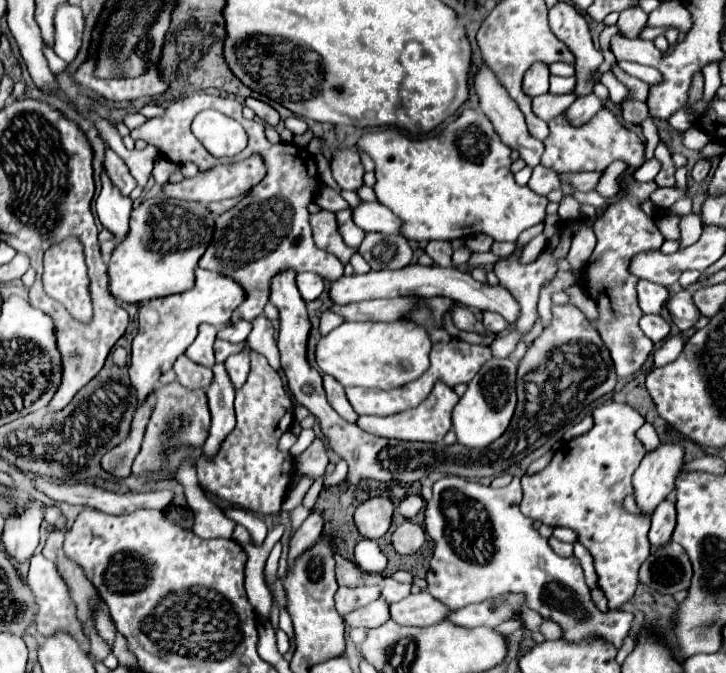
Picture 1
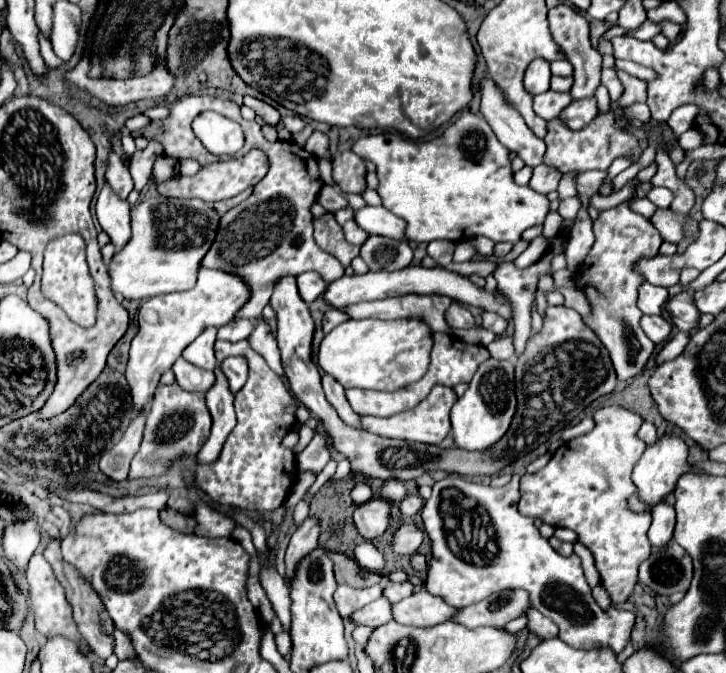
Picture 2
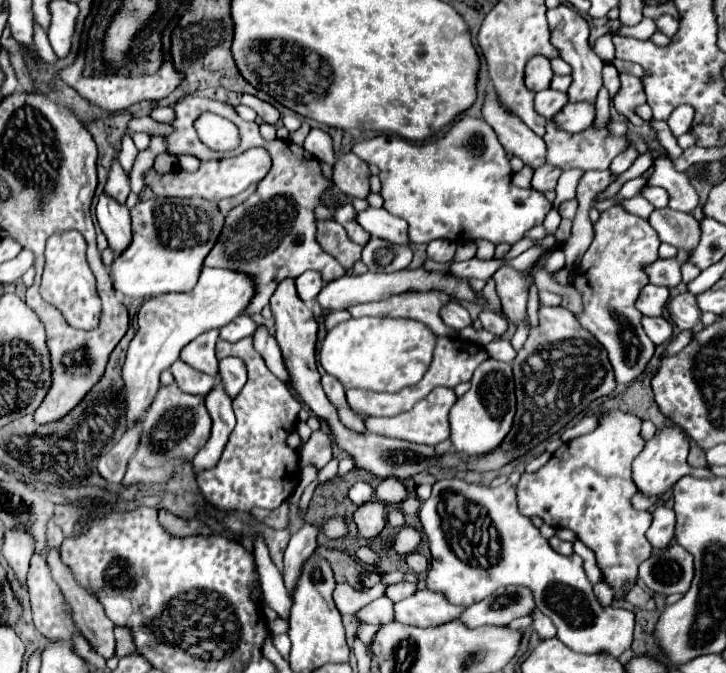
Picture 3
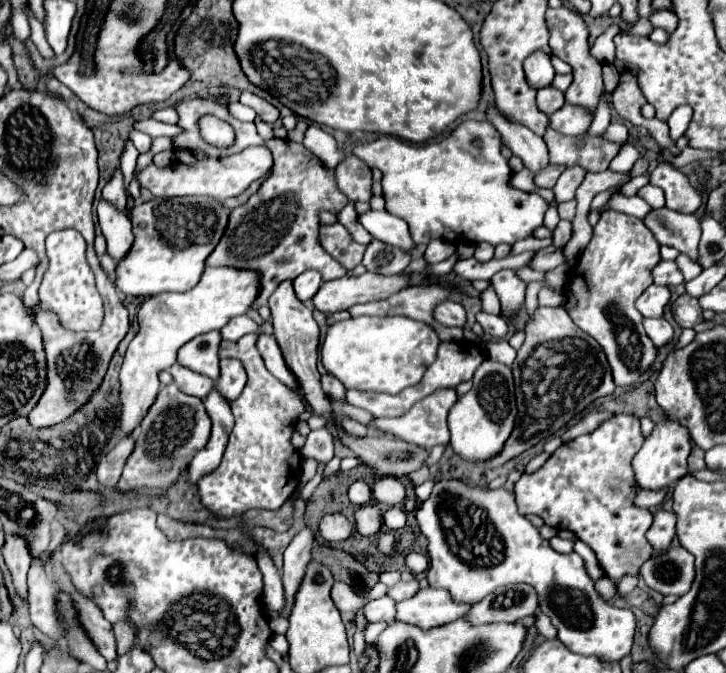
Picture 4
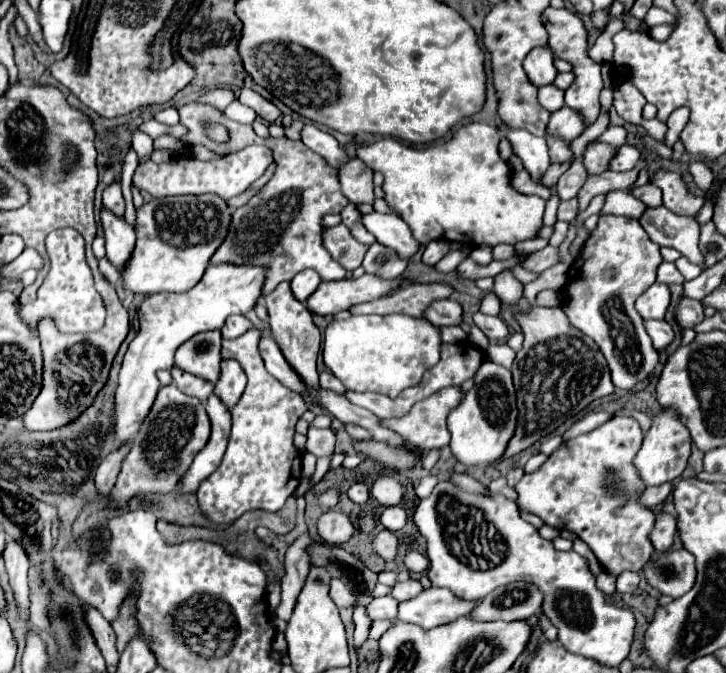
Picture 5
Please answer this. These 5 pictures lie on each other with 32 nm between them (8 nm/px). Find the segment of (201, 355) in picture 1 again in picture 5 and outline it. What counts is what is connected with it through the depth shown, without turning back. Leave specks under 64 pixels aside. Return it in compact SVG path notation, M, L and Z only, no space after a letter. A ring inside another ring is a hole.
M220 330L200 332L192 336L176 350L176 366L210 382L216 382L220 378L222 362L220 342L222 342Z

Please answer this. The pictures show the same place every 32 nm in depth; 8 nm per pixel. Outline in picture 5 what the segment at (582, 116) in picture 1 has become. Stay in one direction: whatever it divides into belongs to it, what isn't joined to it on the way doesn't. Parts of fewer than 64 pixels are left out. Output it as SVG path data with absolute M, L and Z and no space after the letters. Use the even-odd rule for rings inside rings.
M564 106L562 110L556 110L548 122L548 132L556 134L564 140L574 140L584 130L586 130L584 118L580 116L580 112L574 112L574 108L568 108L568 106Z

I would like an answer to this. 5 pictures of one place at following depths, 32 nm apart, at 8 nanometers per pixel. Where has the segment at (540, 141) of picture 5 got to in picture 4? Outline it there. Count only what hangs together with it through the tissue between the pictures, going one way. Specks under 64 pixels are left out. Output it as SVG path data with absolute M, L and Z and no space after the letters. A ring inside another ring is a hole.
M490 106L486 110L486 118L498 130L502 144L514 156L518 156L526 168L530 168L532 172L538 172L544 166L548 166L548 148L540 136L532 134L532 130L524 128L522 124L516 124L506 116L502 116L496 106Z

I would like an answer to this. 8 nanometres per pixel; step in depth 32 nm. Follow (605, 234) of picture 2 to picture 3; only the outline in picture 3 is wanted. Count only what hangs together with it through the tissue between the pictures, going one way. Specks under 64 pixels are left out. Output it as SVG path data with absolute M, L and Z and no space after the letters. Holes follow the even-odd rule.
M616 206L600 214L594 224L594 242L572 272L574 288L584 300L584 312L578 314L578 320L606 348L618 384L636 380L654 356L654 344L640 324L642 314L636 308L636 298L642 286L648 284L644 266L658 258L658 246L658 232L648 220Z

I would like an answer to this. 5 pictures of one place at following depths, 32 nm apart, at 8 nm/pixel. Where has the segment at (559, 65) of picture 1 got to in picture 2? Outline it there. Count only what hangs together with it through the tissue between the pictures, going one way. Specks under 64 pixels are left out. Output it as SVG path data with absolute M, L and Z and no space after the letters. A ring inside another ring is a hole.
M555 60L550 63L550 69L553 75L572 76L573 67L566 60Z

